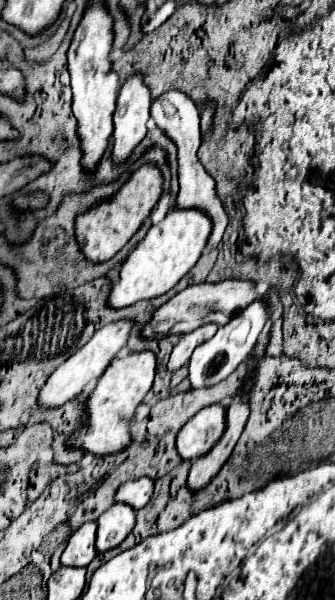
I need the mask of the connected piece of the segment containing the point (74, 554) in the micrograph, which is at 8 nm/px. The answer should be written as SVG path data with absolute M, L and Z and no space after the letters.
M85 522L77 532L71 534L67 548L61 556L61 562L65 566L87 566L95 556L95 530L97 530L97 522Z

